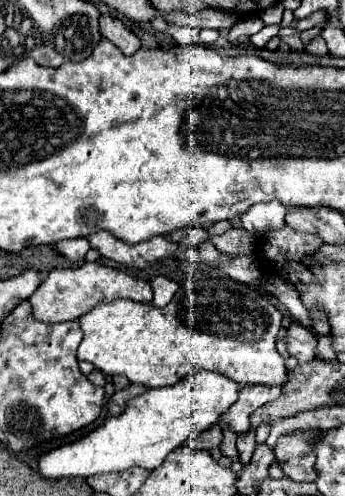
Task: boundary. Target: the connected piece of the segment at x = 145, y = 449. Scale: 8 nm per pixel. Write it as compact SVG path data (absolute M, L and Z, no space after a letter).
M201 371L201 373L189 375L175 385L147 389L143 395L133 397L121 415L107 417L99 427L95 427L87 435L83 435L71 443L53 447L53 449L45 451L43 455L39 455L37 457L37 473L47 479L61 479L61 477L91 477L97 473L119 473L133 465L139 465L145 469L155 469L163 463L167 453L171 453L183 441L193 439L207 427L215 425L219 415L223 411L227 411L237 401L237 393L239 393L239 385L235 381L231 381L219 373L211 373L211 371Z

